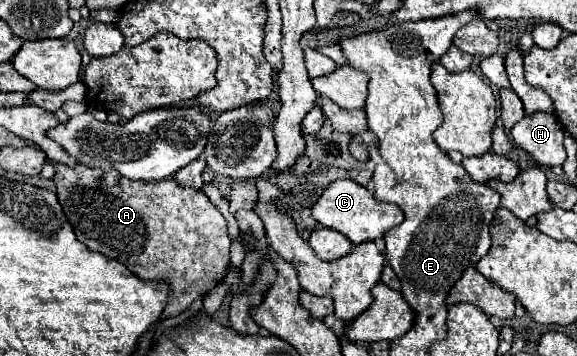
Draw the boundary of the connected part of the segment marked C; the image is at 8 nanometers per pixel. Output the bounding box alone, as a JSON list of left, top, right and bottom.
[312,180,404,244]

